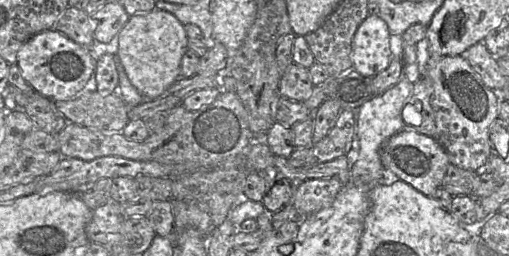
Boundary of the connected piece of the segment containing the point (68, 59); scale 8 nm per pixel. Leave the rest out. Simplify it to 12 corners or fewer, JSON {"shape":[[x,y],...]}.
{"shape":[[49,29],[17,52],[24,80],[53,101],[95,74],[89,49]]}

